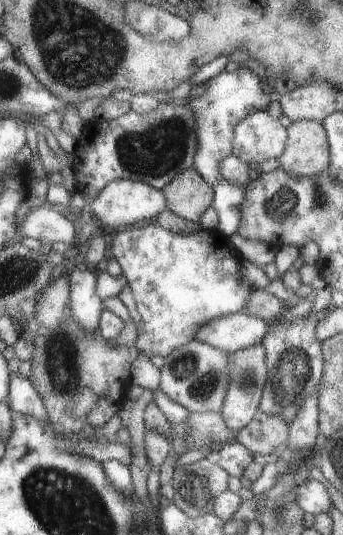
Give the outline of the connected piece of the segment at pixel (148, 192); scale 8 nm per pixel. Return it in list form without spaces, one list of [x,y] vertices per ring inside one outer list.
[[[125,178],[110,182],[88,207],[91,213],[100,220],[102,229],[111,232],[125,229],[132,226],[132,224],[155,221],[162,212],[166,212],[169,209],[163,189],[154,188],[142,181]]]

